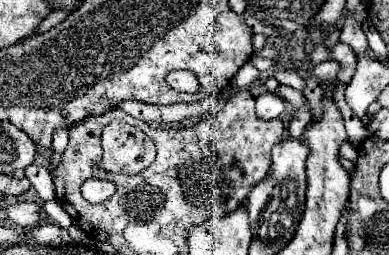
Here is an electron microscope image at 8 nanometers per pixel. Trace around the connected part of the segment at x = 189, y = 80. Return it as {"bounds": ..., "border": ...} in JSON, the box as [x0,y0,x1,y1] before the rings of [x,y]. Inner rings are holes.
{"bounds":[170,71,200,91],"border":[[[172,71],[170,73],[170,85],[180,85],[180,91],[198,91],[200,83],[192,71]]]}

